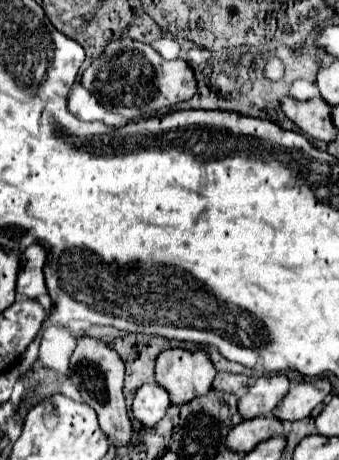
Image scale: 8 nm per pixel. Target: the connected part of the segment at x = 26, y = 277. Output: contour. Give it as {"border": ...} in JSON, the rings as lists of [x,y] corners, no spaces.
{"border":[[[31,244],[21,254],[21,268],[19,268],[19,278],[17,278],[19,294],[33,300],[39,298],[41,294],[47,294],[45,276],[43,276],[45,262],[47,262],[47,254],[41,244]]]}

